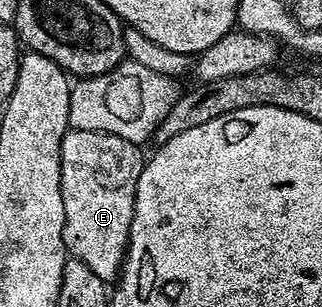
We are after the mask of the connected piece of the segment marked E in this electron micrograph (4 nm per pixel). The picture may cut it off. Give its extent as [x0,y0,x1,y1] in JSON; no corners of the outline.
[60,130,144,283]

